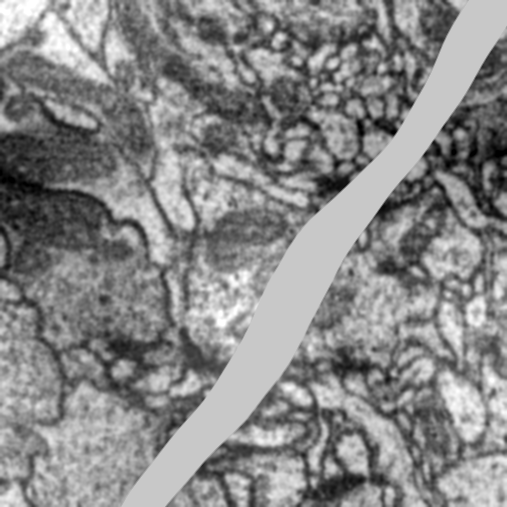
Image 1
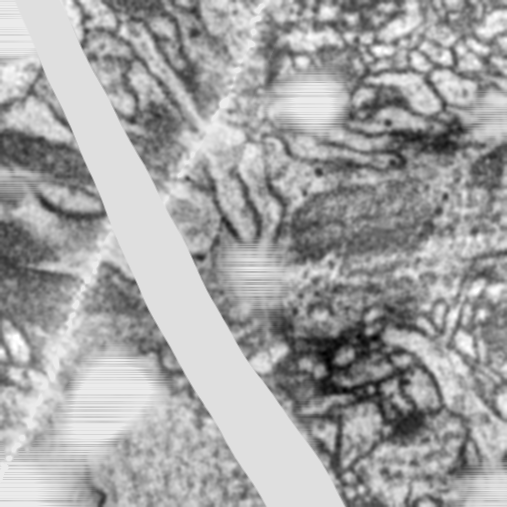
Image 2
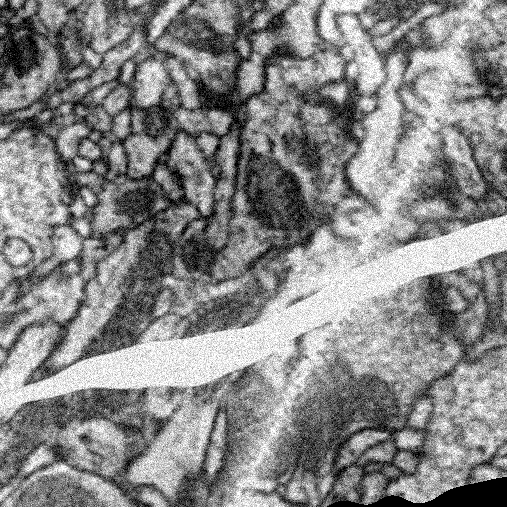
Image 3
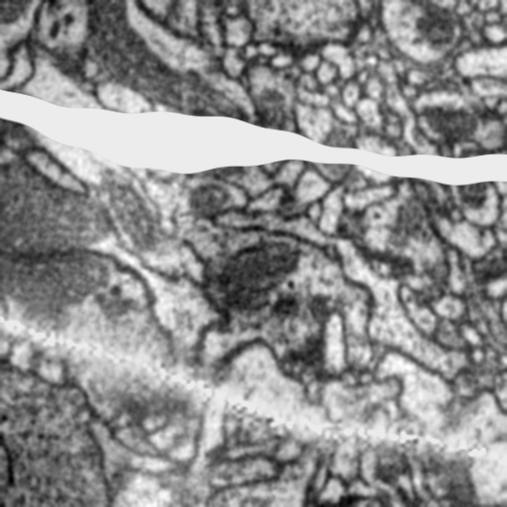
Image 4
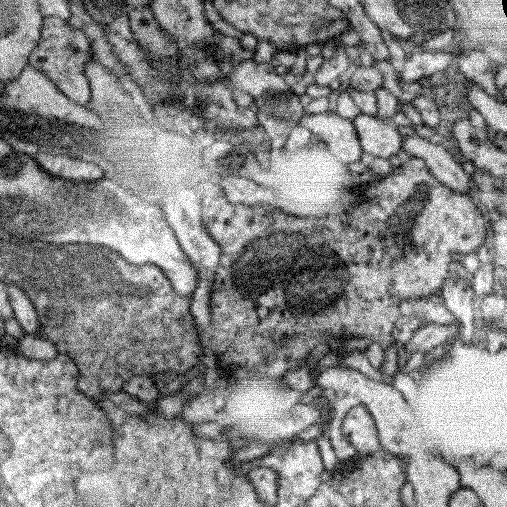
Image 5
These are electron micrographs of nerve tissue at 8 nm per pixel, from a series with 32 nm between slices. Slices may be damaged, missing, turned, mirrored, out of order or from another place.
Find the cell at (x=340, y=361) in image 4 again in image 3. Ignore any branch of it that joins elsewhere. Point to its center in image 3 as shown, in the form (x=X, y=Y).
(x=340, y=92)

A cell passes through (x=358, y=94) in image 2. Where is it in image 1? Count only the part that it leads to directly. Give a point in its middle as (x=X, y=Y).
(x=300, y=130)

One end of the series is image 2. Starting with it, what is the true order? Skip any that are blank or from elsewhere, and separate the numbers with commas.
2, 5, 1, 3, 4

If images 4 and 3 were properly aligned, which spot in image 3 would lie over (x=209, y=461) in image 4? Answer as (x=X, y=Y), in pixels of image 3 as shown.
(x=466, y=206)

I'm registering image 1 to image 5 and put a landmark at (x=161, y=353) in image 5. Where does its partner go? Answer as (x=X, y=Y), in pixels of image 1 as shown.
(x=128, y=317)

